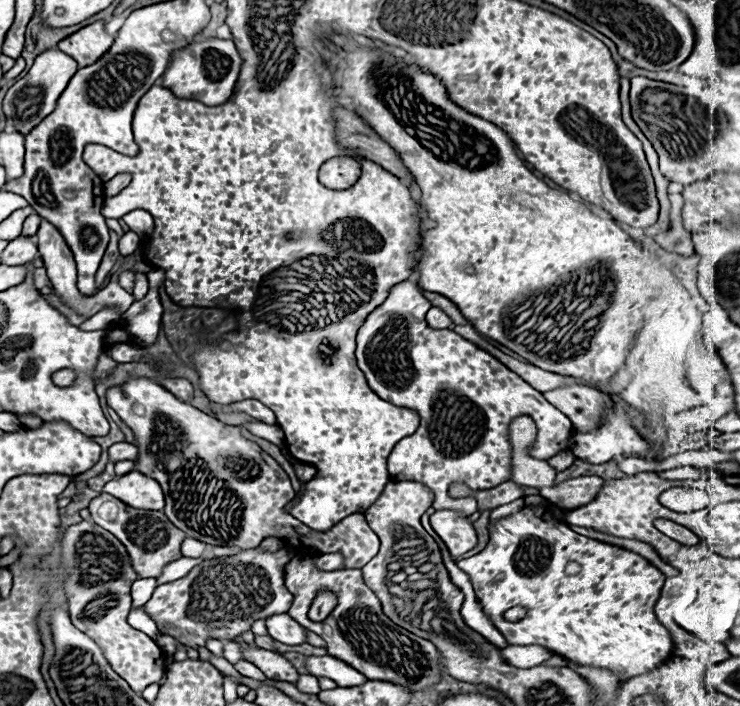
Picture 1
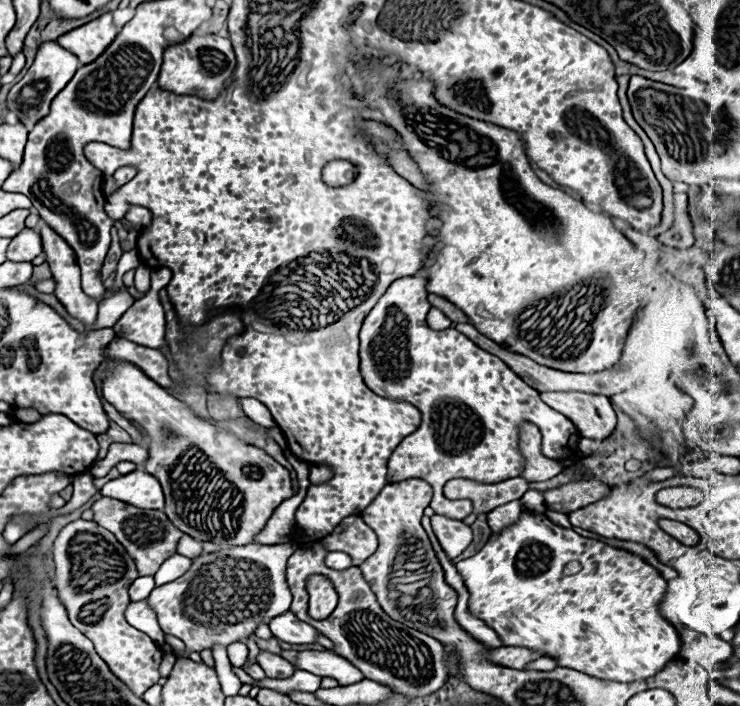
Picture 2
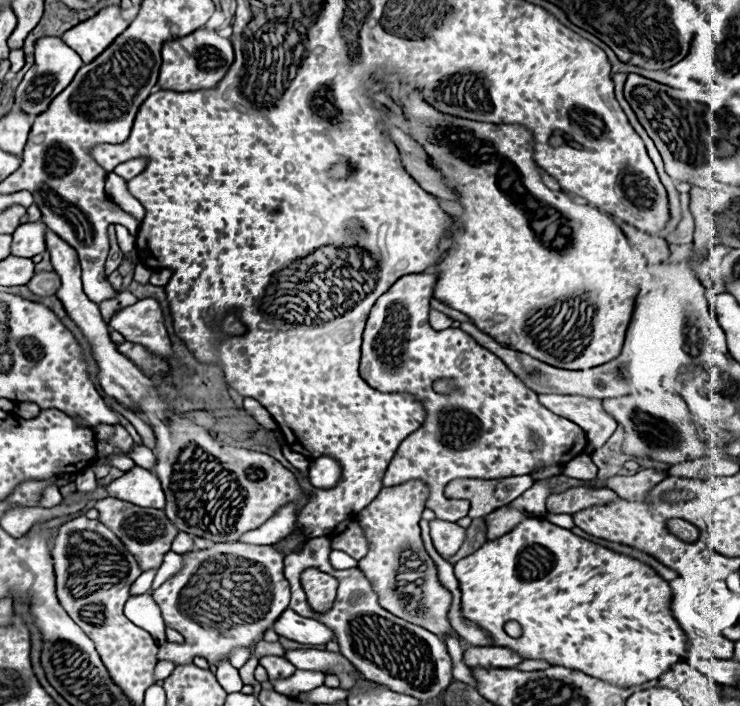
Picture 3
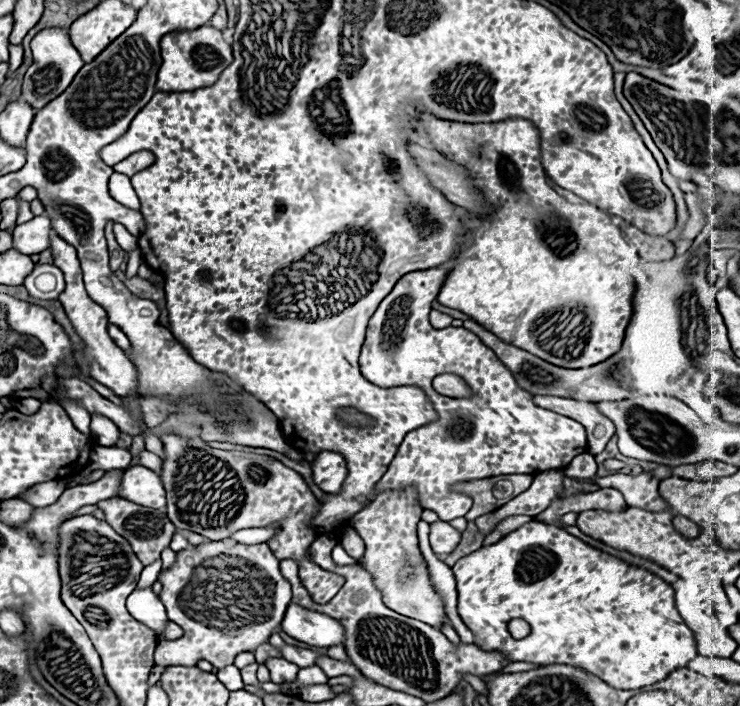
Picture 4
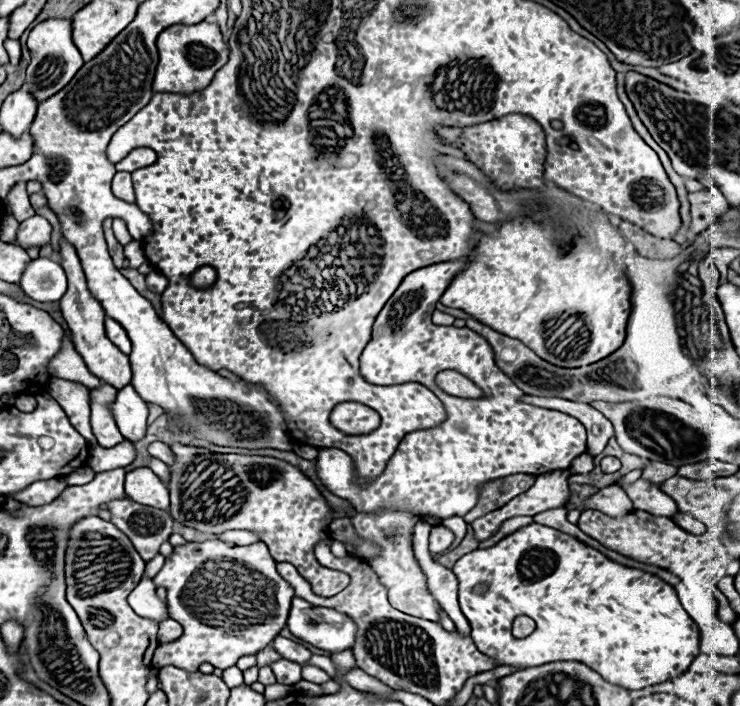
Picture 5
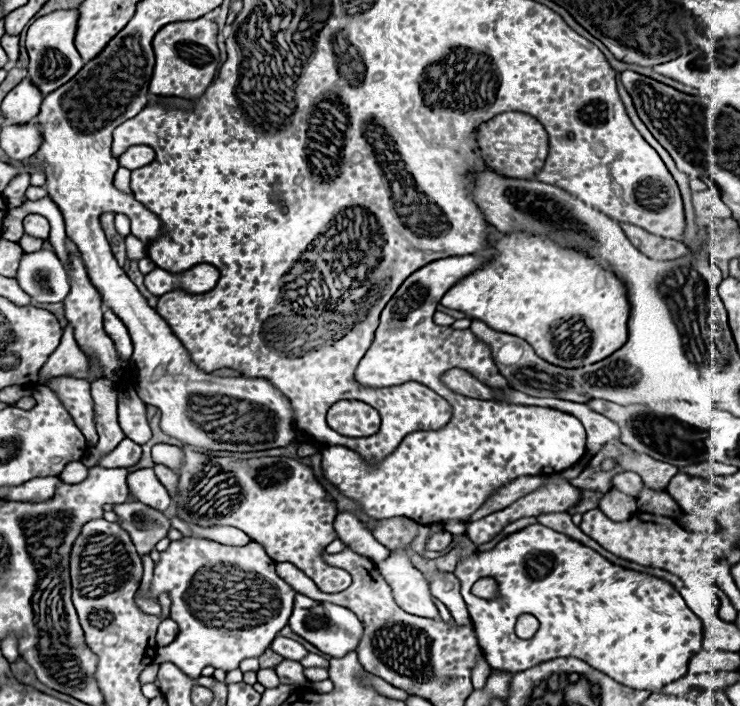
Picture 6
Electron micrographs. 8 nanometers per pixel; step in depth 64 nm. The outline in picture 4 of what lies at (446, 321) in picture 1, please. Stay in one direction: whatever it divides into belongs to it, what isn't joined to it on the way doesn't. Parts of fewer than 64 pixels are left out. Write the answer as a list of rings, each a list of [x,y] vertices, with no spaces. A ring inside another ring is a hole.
[[[432,310],[430,312],[430,324],[434,328],[448,328],[452,324],[452,316],[446,316],[446,314],[438,312],[438,310]]]

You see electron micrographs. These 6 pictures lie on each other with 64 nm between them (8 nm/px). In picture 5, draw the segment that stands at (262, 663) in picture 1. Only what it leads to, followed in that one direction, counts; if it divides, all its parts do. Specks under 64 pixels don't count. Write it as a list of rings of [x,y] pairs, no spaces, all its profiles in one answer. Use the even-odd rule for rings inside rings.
[[[282,658],[282,660],[272,662],[270,668],[272,668],[274,676],[276,676],[276,682],[280,682],[280,684],[288,684],[290,686],[290,684],[296,684],[296,682],[302,680],[302,676],[300,676],[302,666],[296,664],[296,662],[290,662],[290,660]]]

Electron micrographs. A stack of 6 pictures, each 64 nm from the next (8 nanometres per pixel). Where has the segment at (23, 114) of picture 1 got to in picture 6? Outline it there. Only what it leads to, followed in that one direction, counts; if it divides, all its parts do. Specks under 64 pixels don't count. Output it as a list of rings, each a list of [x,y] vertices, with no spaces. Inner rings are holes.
[[[58,10],[54,14],[46,14],[38,18],[28,28],[28,36],[26,36],[26,48],[30,54],[28,78],[42,94],[50,94],[56,88],[60,88],[62,84],[72,80],[74,74],[84,66],[84,60],[80,58],[74,46],[76,22],[78,22],[78,10]]]

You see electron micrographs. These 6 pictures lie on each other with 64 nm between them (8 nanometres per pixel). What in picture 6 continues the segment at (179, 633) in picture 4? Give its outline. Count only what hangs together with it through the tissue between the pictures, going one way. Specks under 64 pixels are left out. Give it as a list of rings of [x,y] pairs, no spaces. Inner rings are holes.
[[[171,618],[162,620],[156,634],[158,647],[170,644],[174,641],[178,633],[179,627],[176,622],[174,622]]]

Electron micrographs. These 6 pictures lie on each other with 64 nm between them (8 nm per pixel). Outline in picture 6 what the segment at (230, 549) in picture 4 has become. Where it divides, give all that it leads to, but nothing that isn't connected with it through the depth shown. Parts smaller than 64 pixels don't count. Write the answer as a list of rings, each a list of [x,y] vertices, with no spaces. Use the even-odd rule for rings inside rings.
[[[182,538],[178,542],[172,542],[170,548],[160,554],[160,562],[154,568],[150,594],[156,598],[160,592],[168,592],[172,600],[170,618],[178,622],[180,634],[172,644],[156,650],[154,664],[172,662],[188,676],[198,678],[204,666],[214,666],[228,672],[232,668],[238,668],[242,658],[258,658],[278,636],[278,632],[288,624],[296,594],[276,574],[274,566],[276,562],[258,542],[250,542],[246,546],[226,546],[214,540],[198,538]]]

